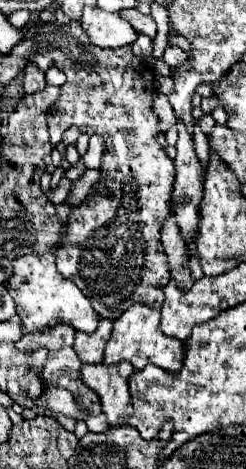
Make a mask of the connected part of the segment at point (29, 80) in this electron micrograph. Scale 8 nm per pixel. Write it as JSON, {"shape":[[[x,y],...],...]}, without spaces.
{"shape":[[[28,64],[24,68],[24,92],[26,94],[34,94],[34,92],[40,92],[46,88],[46,80],[44,80],[44,72],[40,72],[38,66],[32,66]]]}

